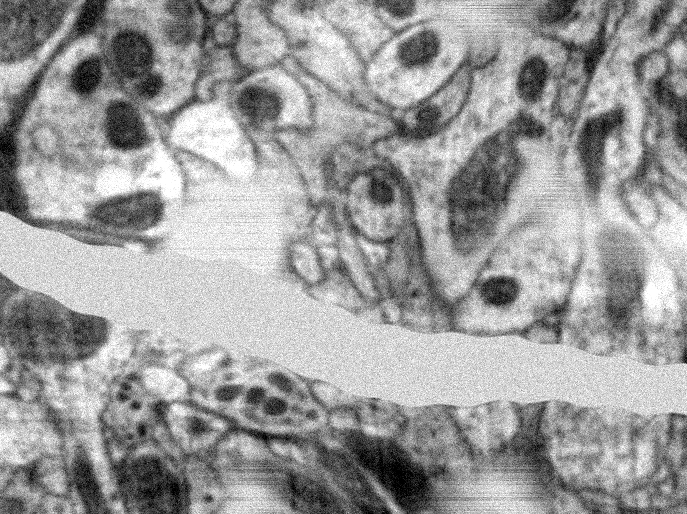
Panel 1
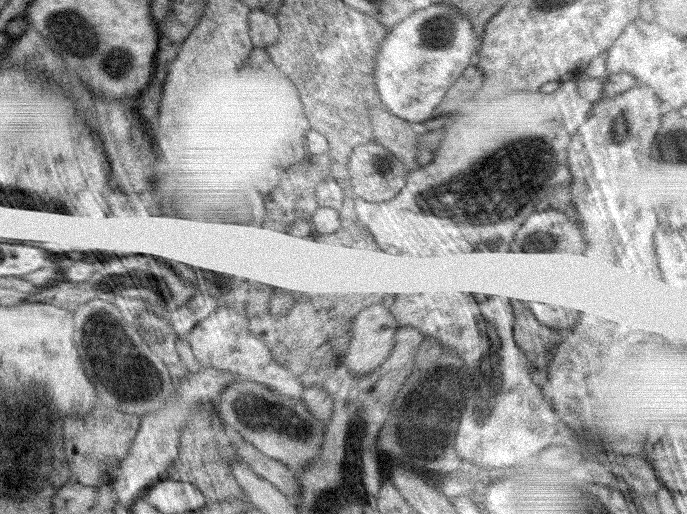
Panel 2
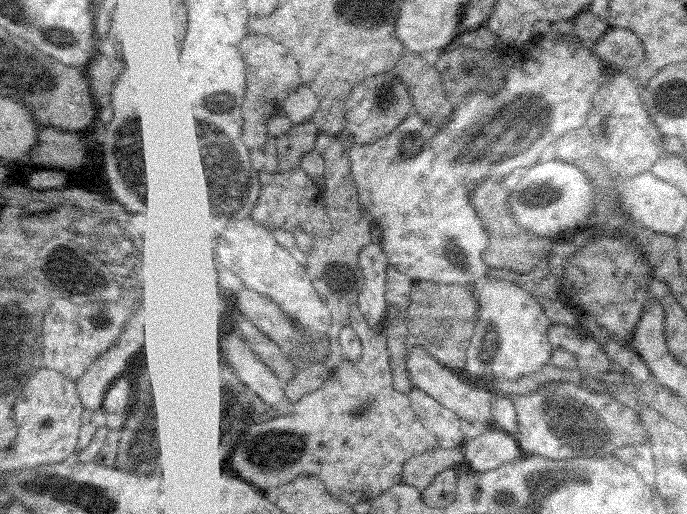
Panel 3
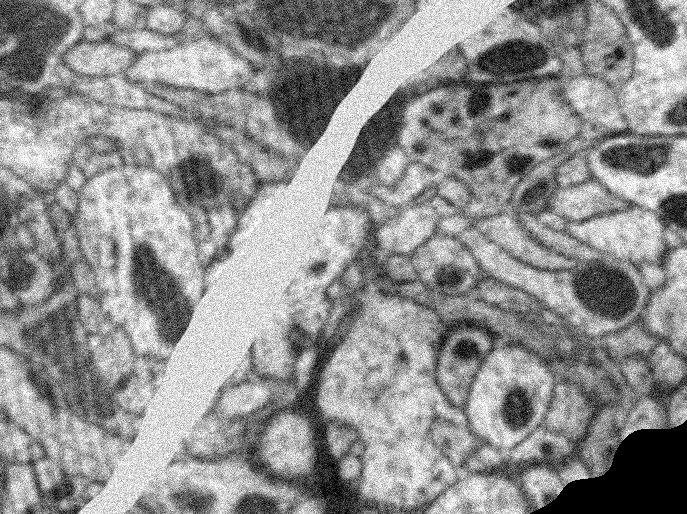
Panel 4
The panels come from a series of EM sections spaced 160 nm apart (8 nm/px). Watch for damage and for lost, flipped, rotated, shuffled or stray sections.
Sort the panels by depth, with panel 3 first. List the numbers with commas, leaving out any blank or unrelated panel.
3, 2, 1, 4

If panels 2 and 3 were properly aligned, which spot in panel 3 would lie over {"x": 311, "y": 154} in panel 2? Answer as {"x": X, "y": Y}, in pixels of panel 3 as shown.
{"x": 300, "y": 116}

